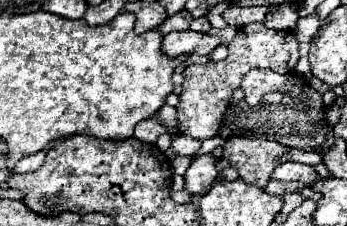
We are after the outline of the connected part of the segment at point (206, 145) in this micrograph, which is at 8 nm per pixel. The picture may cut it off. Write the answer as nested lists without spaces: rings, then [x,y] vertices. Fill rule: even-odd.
[[[219,135],[206,139],[202,142],[201,148],[199,149],[199,152],[197,152],[197,156],[199,154],[209,154],[211,153],[216,147],[218,146],[224,146],[227,142],[227,139],[221,138]]]

